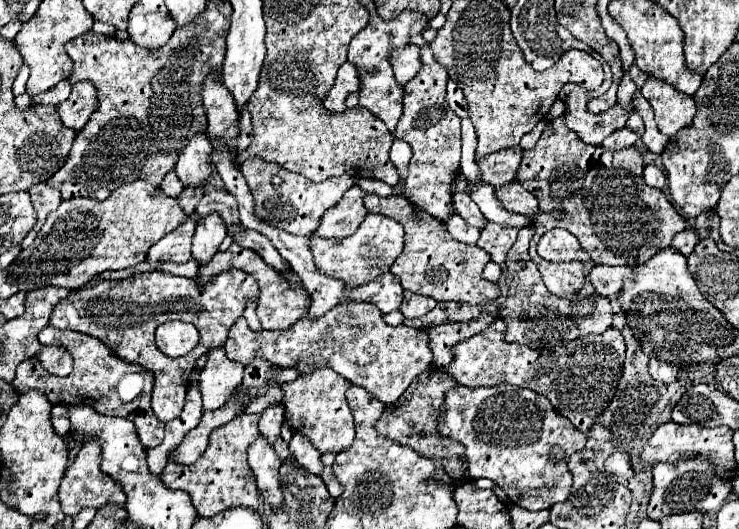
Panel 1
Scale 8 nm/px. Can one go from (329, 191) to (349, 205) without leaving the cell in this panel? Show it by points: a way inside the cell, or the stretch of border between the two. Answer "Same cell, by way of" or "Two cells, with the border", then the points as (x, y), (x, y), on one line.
Two cells, with the border (314, 234), (323, 213), (326, 213), (333, 205), (336, 205), (341, 200), (341, 197), (356, 184)

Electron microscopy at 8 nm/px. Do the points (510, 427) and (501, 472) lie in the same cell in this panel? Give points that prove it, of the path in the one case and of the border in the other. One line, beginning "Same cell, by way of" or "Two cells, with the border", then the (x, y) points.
Same cell, by way of (494, 459)

